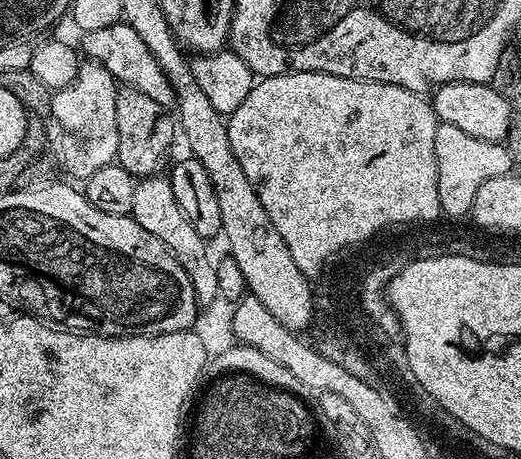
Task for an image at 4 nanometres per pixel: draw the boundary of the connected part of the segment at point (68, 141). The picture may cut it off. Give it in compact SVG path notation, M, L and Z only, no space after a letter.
M82 60L77 66L75 79L67 87L56 90L53 97L53 121L61 132L61 165L73 177L84 179L95 175L99 167L114 164L119 147L119 127L115 127L115 99L119 85L111 71L97 61Z

